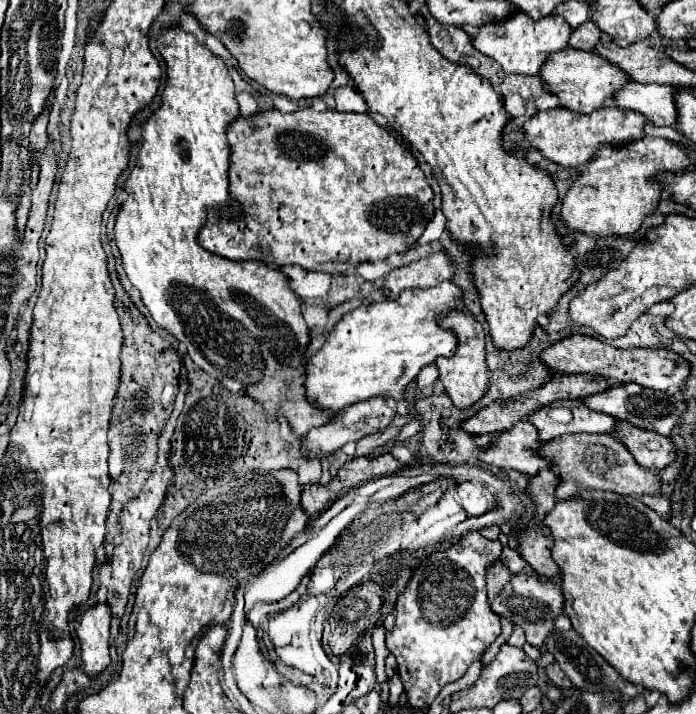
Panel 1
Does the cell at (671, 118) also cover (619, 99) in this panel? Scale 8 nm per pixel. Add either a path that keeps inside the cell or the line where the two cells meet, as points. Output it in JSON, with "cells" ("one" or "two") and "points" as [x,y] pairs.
{"cells":"one","points":[[669,116]]}

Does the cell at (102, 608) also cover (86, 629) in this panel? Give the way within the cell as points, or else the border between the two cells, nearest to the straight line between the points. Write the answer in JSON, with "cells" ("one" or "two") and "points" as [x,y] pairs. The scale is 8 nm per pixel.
{"cells":"one","points":[[89,618]]}

